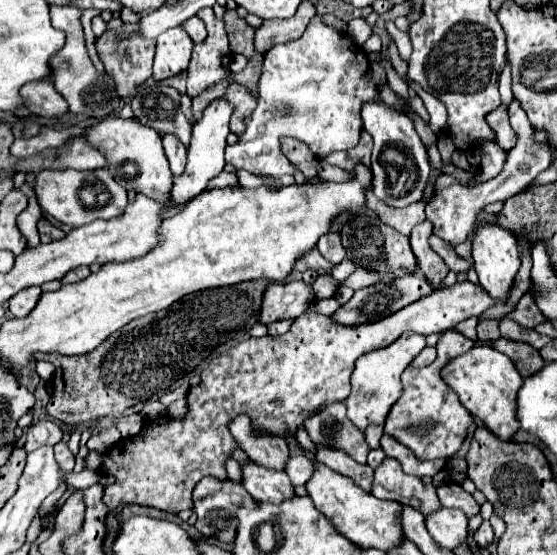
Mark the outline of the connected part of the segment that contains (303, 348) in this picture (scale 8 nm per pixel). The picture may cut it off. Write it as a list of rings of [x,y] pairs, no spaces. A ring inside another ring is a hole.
[[[463,281],[455,283],[451,289],[439,289],[431,295],[411,303],[409,307],[403,307],[395,315],[389,315],[387,319],[379,319],[375,323],[365,323],[359,327],[343,327],[339,323],[333,323],[331,317],[319,315],[315,311],[305,311],[301,317],[297,317],[291,325],[291,329],[281,337],[251,337],[247,341],[241,341],[239,345],[231,347],[231,351],[215,357],[203,371],[201,381],[195,387],[189,387],[187,403],[189,409],[185,417],[171,419],[171,417],[157,417],[153,421],[147,421],[147,425],[129,439],[121,439],[109,453],[103,455],[103,463],[99,471],[103,475],[113,477],[113,483],[109,483],[103,491],[103,503],[115,511],[119,505],[147,505],[155,507],[167,513],[179,513],[183,509],[193,509],[191,493],[195,485],[203,477],[215,477],[219,481],[227,479],[225,463],[233,455],[233,451],[239,447],[229,433],[229,423],[233,417],[245,413],[251,417],[253,425],[263,433],[273,433],[277,437],[291,437],[297,433],[297,427],[303,425],[303,421],[309,415],[315,415],[321,407],[327,403],[345,401],[351,393],[349,377],[353,373],[355,361],[365,355],[365,351],[381,349],[391,345],[401,333],[415,331],[421,335],[431,333],[445,333],[453,329],[459,321],[465,321],[469,317],[479,317],[485,309],[495,305],[495,301],[483,291],[483,287]]]

